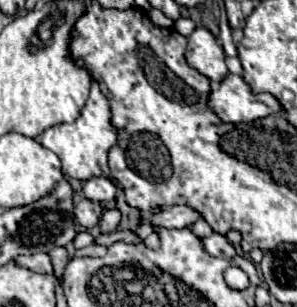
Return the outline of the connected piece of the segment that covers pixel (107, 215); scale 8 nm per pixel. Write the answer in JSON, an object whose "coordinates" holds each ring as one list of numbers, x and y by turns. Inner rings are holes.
{"coordinates":[[106,210,102,214,102,220,100,220,98,226,106,234,106,232,114,232,116,226,118,226,118,222,120,222,120,212,118,210]]}

